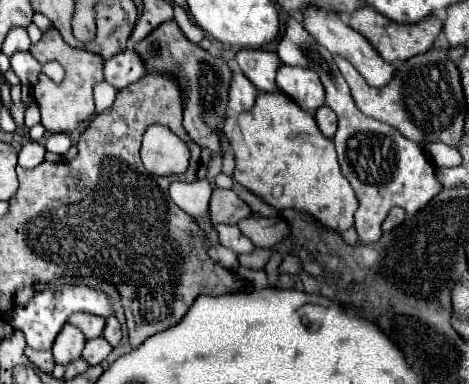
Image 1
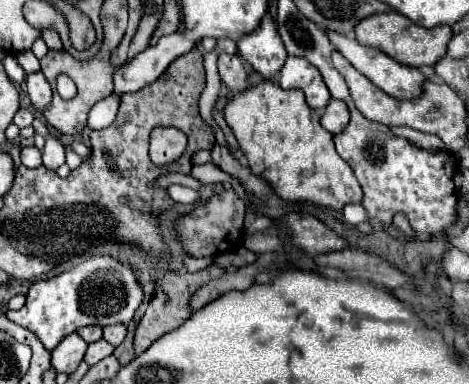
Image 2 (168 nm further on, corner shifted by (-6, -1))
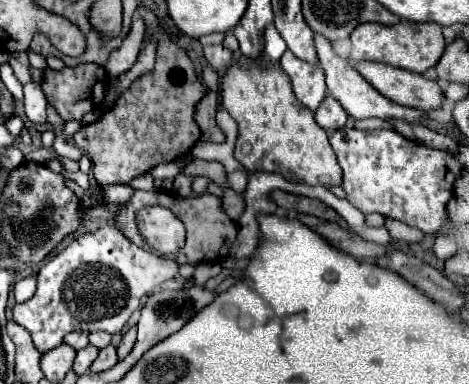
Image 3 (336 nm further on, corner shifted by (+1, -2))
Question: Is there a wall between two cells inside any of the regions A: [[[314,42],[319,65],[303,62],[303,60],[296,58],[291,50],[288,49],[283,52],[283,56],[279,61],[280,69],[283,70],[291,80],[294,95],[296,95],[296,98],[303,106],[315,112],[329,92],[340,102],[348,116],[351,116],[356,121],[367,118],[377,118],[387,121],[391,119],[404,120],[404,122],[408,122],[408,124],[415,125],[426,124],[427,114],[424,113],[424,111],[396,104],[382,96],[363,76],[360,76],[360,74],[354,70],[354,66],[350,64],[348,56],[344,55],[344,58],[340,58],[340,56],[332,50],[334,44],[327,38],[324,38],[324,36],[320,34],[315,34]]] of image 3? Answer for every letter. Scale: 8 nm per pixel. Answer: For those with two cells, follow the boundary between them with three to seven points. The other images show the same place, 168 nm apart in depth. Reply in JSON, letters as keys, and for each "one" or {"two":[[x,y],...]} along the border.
{"A":{"two":[[319,64],[324,72],[325,85],[328,91]]}}

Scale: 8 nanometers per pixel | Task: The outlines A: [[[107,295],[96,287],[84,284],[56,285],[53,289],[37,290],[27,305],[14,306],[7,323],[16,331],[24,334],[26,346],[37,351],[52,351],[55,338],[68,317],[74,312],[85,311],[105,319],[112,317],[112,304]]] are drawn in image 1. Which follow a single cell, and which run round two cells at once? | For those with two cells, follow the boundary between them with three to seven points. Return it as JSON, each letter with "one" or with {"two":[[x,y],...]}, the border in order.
{"A":"one"}

